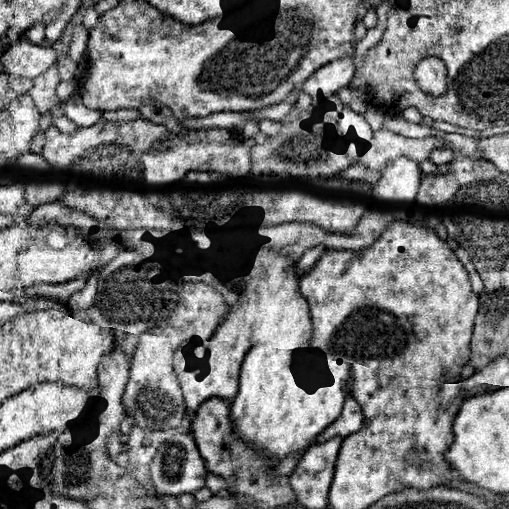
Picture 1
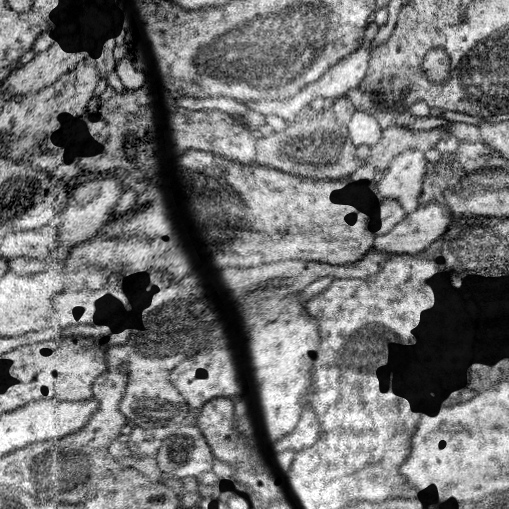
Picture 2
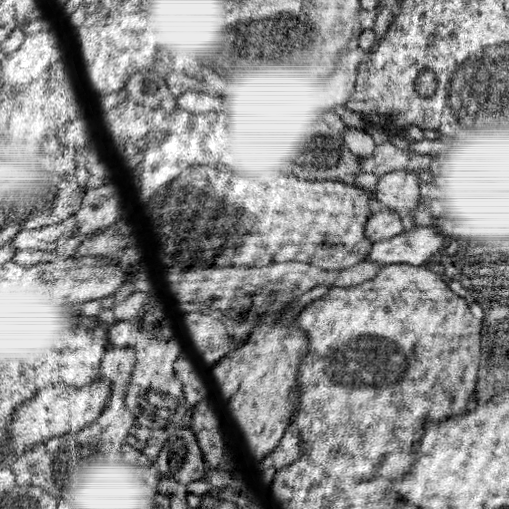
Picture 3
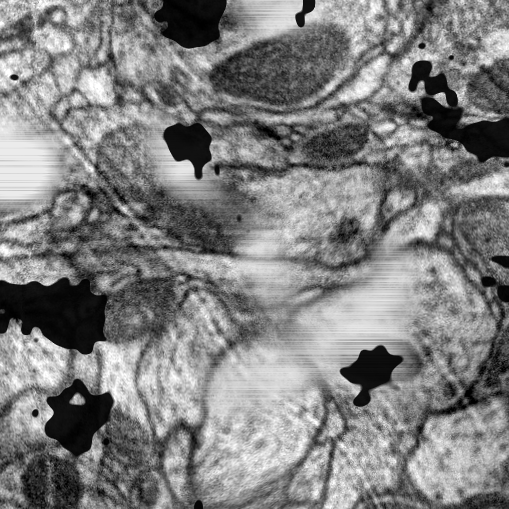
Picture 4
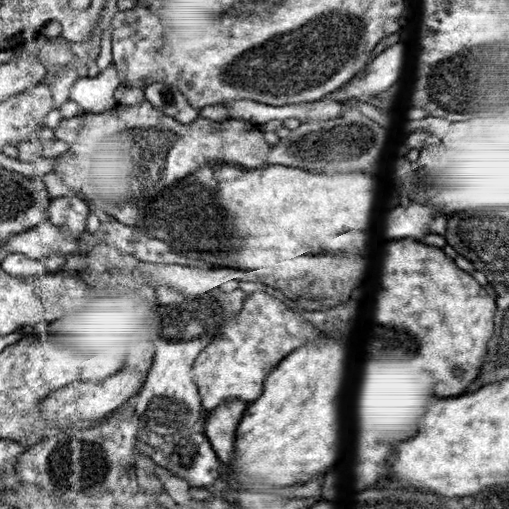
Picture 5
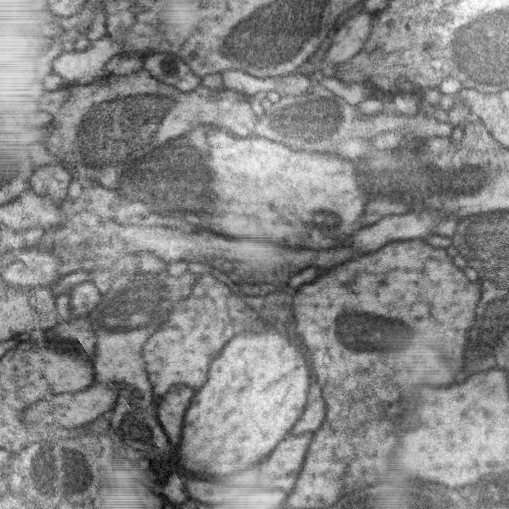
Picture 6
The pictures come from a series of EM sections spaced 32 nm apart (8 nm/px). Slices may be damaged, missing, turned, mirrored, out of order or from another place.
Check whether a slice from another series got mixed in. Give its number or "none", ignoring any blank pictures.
none

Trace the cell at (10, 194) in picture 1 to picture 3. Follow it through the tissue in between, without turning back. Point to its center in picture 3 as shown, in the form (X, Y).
(51, 237)

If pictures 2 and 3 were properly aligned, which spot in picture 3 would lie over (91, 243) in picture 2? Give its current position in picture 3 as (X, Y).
(100, 237)

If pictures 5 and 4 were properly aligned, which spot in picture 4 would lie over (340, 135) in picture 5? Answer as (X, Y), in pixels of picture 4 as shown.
(341, 135)

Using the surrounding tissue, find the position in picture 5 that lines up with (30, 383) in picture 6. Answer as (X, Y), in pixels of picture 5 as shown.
(25, 383)

